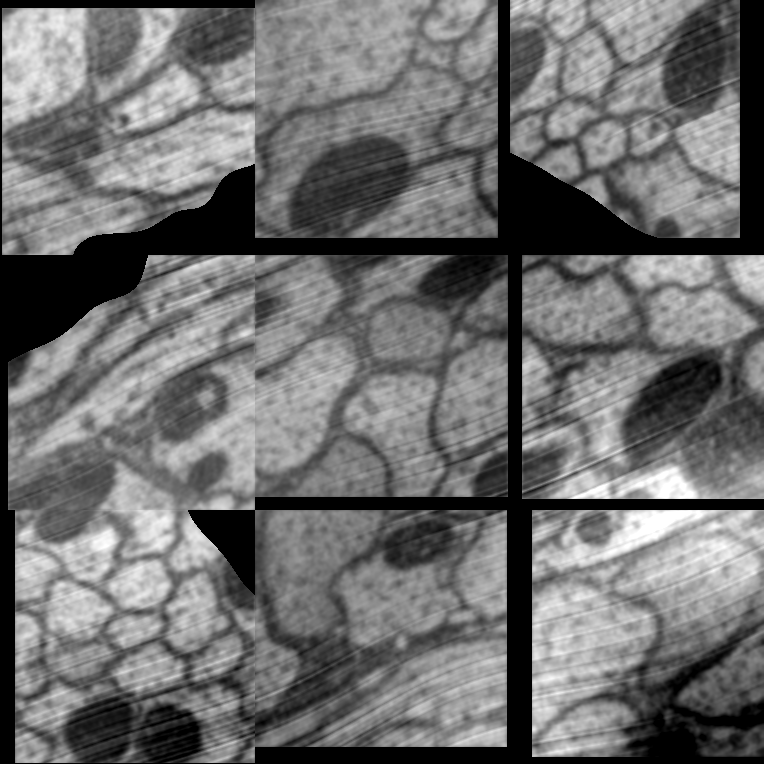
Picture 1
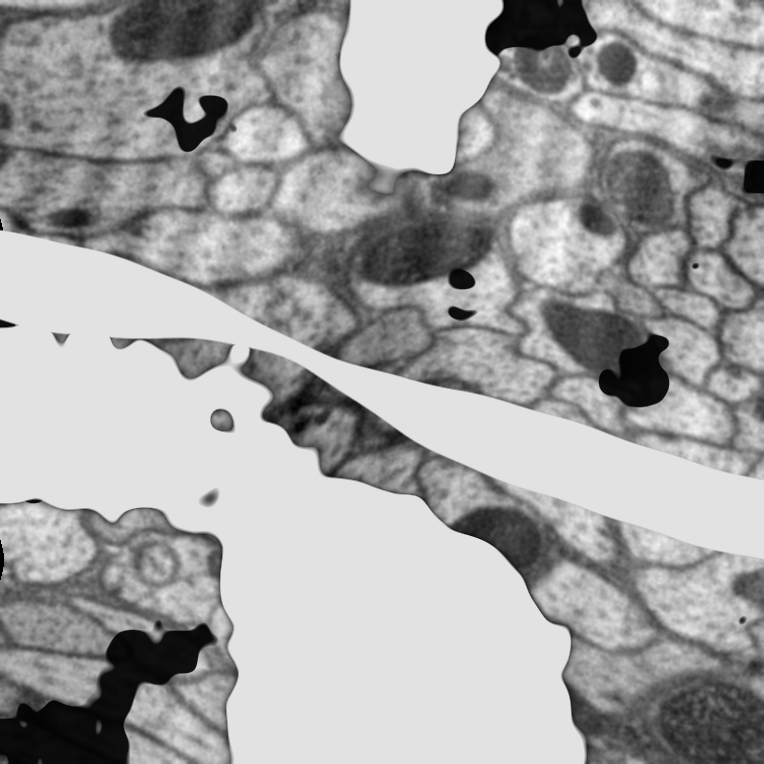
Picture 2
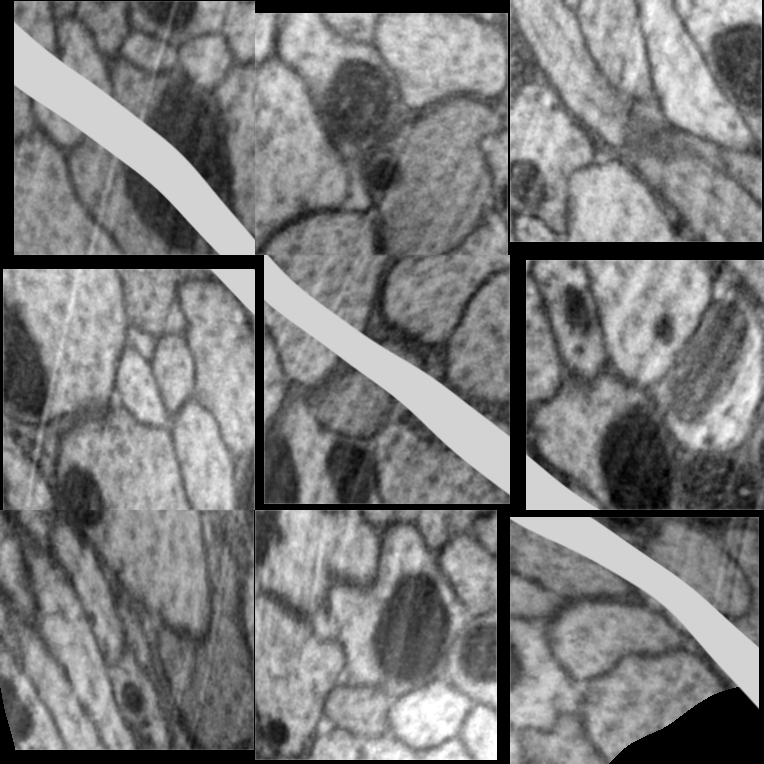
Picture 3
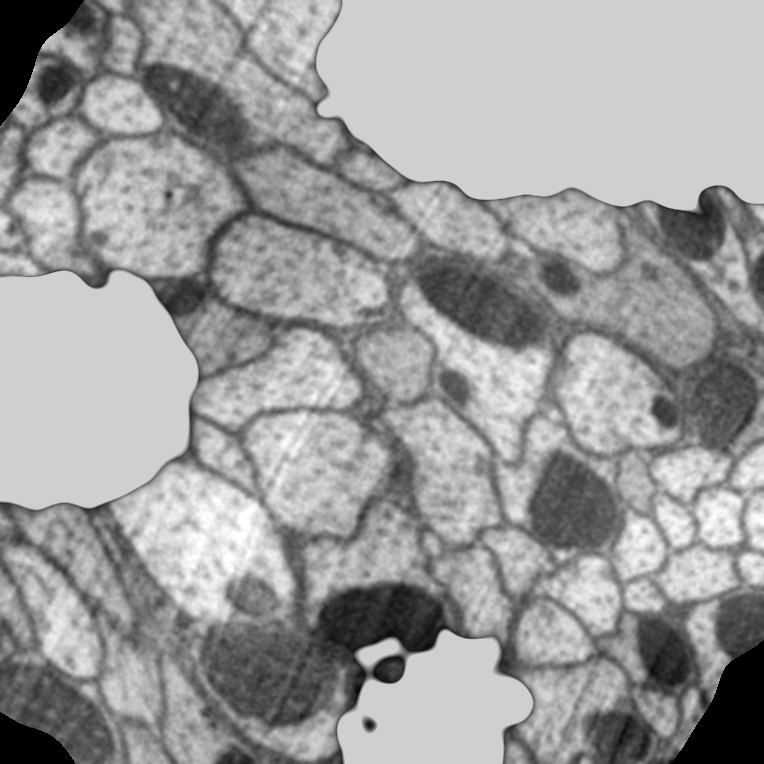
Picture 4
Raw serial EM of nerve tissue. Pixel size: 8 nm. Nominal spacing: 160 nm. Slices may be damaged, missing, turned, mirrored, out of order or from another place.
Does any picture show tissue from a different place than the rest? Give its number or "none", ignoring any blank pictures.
none

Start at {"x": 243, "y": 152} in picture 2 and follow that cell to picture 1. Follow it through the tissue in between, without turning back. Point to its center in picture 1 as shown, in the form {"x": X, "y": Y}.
{"x": 457, "y": 16}

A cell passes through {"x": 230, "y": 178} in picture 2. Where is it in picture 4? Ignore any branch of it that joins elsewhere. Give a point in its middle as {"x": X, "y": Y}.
{"x": 372, "y": 172}

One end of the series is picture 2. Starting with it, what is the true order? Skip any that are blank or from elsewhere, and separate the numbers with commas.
2, 4, 3, 1

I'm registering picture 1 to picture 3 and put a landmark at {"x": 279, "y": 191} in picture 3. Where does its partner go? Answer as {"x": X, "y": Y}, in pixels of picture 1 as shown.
{"x": 447, "y": 231}

